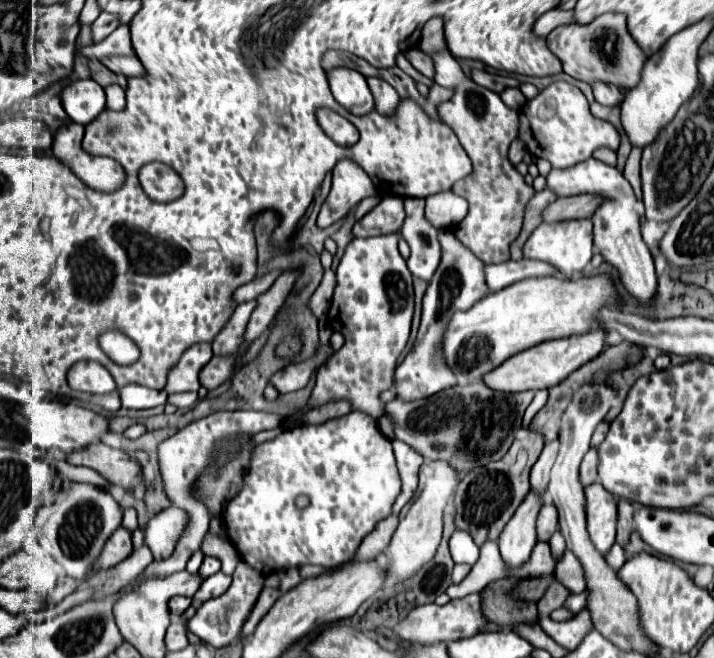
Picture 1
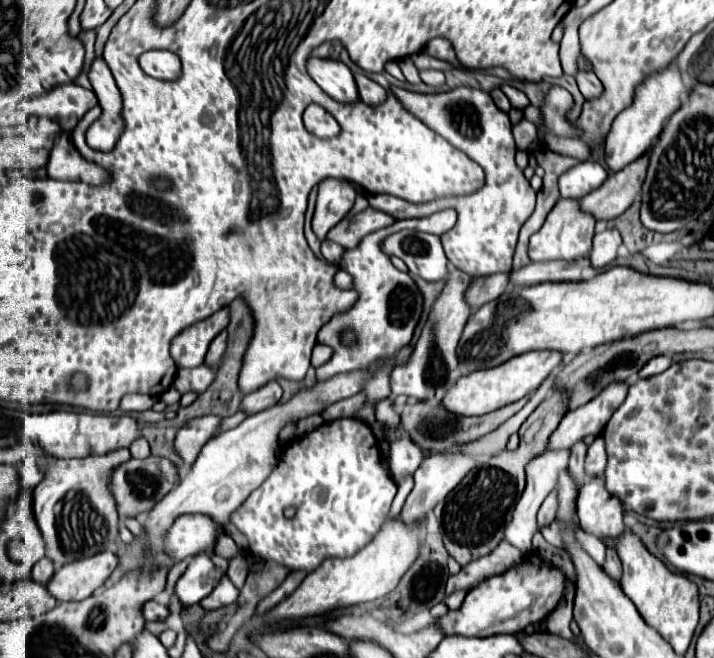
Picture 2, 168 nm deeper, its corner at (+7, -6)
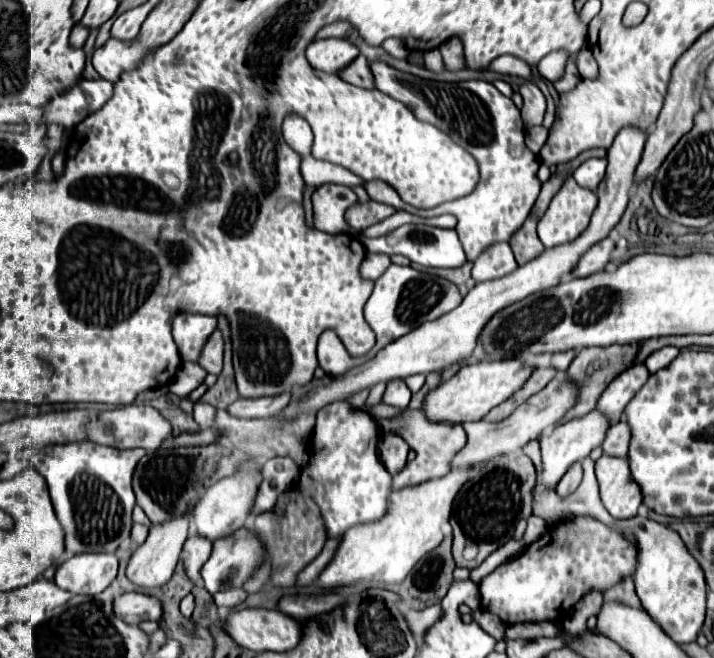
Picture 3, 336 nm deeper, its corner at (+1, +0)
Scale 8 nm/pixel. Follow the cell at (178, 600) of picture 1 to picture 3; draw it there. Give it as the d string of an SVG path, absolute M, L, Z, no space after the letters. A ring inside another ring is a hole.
M124 592L114 598L114 614L126 624L140 624L142 620L160 620L160 602L138 592Z

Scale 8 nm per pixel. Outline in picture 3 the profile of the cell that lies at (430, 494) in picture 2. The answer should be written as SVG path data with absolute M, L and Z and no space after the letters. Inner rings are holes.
M558 372L546 384L546 388L542 388L538 394L530 396L508 418L504 418L500 422L480 420L480 422L464 424L464 430L468 434L468 442L462 448L462 452L456 454L456 458L452 460L452 466L472 466L472 464L488 462L488 460L492 460L496 456L502 456L502 454L514 454L516 450L520 452L528 442L538 440L544 430L554 428L556 424L560 424L564 420L568 408L572 408L576 402L578 402L576 382L568 376L568 372Z

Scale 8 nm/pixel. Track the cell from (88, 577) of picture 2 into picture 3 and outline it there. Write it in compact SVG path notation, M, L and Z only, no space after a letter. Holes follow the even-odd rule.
M80 554L56 568L54 582L72 594L100 594L116 578L118 558L114 554Z

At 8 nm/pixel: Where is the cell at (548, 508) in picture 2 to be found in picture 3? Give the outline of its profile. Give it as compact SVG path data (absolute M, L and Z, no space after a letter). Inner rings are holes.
M576 462L576 464L572 464L572 466L568 468L568 472L562 476L562 480L560 480L558 486L556 486L556 492L558 492L560 496L568 496L570 492L574 492L574 490L578 488L580 480L582 480L582 462Z

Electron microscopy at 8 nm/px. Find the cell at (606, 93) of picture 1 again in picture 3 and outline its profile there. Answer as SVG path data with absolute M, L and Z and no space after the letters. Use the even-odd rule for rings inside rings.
M582 48L580 52L576 52L574 62L576 62L576 68L578 68L582 78L596 78L598 64L596 64L596 60L588 48Z

